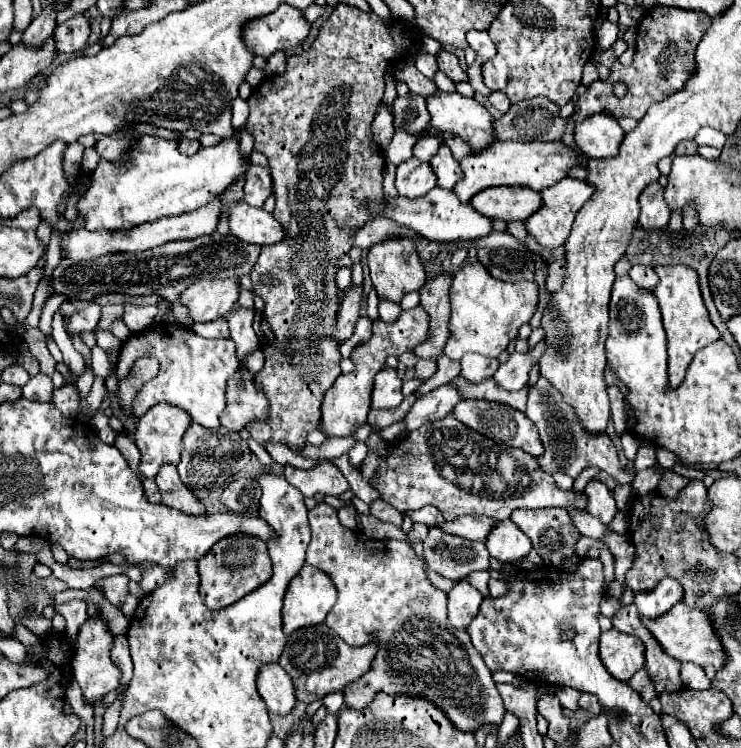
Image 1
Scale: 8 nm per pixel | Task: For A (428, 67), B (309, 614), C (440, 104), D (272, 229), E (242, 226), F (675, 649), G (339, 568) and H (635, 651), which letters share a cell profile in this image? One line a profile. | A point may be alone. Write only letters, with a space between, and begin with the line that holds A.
A
B
C
D E
F
G
H

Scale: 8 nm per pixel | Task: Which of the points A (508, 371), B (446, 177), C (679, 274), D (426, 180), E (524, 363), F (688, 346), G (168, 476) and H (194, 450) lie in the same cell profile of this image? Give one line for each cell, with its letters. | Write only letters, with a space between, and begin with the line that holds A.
A E
B
C F
D
G
H

